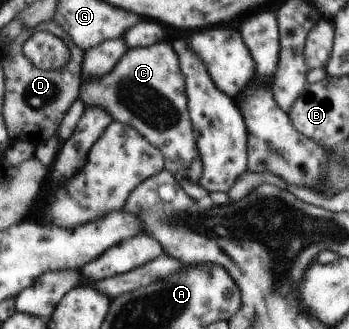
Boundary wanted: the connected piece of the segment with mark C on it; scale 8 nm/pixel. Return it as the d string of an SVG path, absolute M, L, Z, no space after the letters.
M168 42L152 44L148 48L128 50L128 54L122 56L117 62L118 66L112 69L102 79L89 79L82 81L82 91L79 99L84 101L85 106L102 106L106 108L114 121L120 121L125 125L135 128L150 144L153 144L165 158L165 169L173 174L173 177L193 199L198 202L207 202L208 194L201 185L203 164L197 149L195 130L187 107L187 92L185 78L180 72L178 58Z

